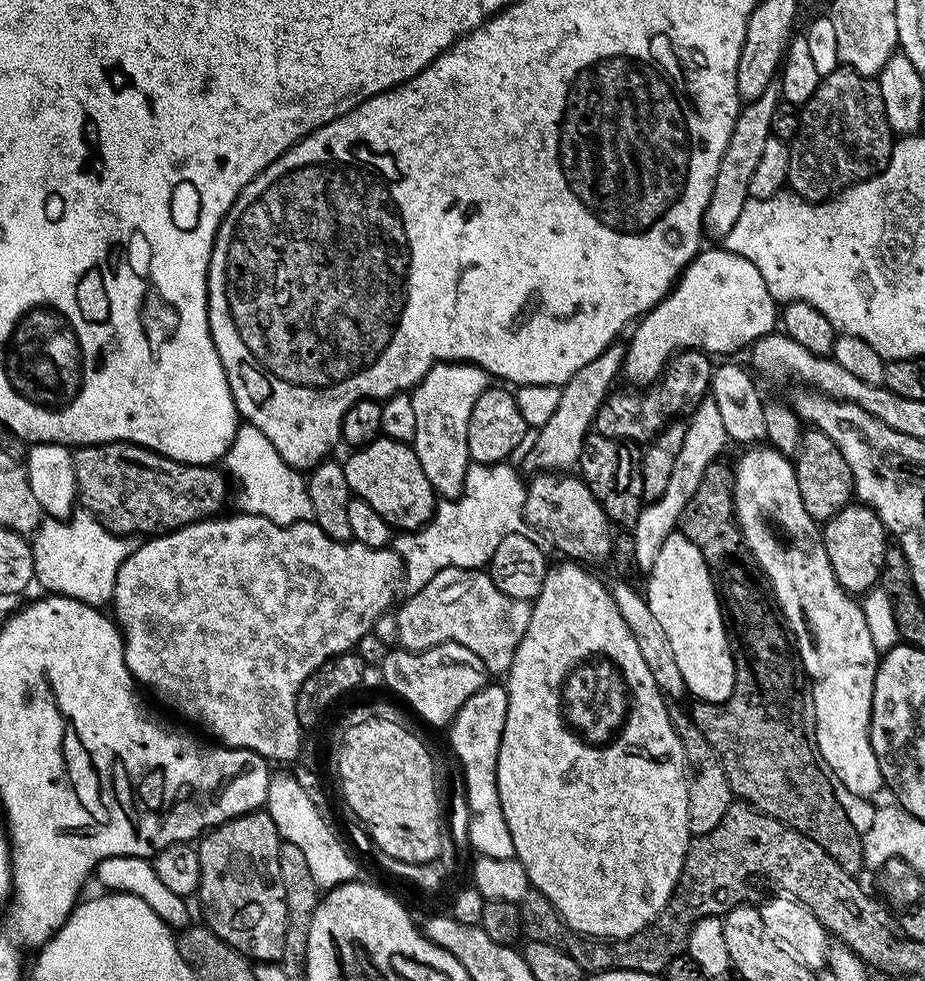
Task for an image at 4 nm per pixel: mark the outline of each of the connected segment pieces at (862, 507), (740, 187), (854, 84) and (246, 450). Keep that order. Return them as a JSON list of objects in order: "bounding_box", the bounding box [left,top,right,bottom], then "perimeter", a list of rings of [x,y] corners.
[{"bounding_box":[822,502,890,594],"perimeter":[[[850,502],[834,518],[823,525],[822,535],[826,546],[826,558],[834,570],[834,578],[847,592],[861,594],[867,588],[877,587],[884,555],[890,543],[889,533],[878,518],[878,514],[867,504]]]},{"bounding_box":[702,82,782,241],"perimeter":[[[773,82],[758,94],[758,98],[747,101],[741,107],[738,118],[734,122],[734,130],[730,134],[730,142],[722,154],[722,162],[718,166],[718,174],[714,178],[714,190],[710,194],[710,202],[704,211],[702,232],[705,237],[719,241],[730,230],[734,230],[734,222],[738,222],[738,214],[742,214],[742,206],[750,199],[750,178],[758,167],[763,147],[772,137],[772,119],[774,110],[782,103],[779,83]]]},{"bounding_box":[787,66,894,200],"perimeter":[[[840,66],[821,79],[818,90],[814,90],[814,94],[799,109],[799,113],[798,134],[794,134],[790,142],[790,174],[787,187],[803,200],[830,200],[851,184],[861,184],[871,176],[876,176],[890,162],[894,133],[887,124],[886,109],[876,78]]]},{"bounding_box":[222,422,312,524],"perimeter":[[[244,422],[237,427],[236,436],[222,464],[230,473],[235,487],[236,484],[240,487],[241,513],[270,518],[270,522],[275,524],[297,524],[312,520],[307,479],[280,457],[278,450],[274,450],[274,442],[270,442],[270,438],[266,438],[266,434],[262,434],[262,430],[253,424]]]}]

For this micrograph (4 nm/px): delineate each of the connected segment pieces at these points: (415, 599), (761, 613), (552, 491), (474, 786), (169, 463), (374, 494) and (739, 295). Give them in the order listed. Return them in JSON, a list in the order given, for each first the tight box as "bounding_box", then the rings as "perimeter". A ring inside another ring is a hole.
[{"bounding_box":[394,568,530,673],"perimeter":[[[447,568],[434,574],[426,586],[415,589],[411,595],[394,612],[396,640],[401,649],[421,652],[439,644],[466,646],[466,650],[474,650],[482,658],[489,673],[507,673],[514,662],[518,642],[522,642],[526,626],[530,626],[529,601],[502,594],[487,571],[479,568]]]},{"bounding_box":[678,462,865,874],"perimeter":[[[717,462],[706,470],[694,498],[682,510],[678,531],[698,546],[726,609],[736,681],[725,704],[696,702],[690,715],[716,751],[737,801],[751,804],[762,814],[818,842],[842,870],[856,874],[865,867],[862,835],[850,826],[835,797],[833,777],[816,751],[816,741],[809,729],[804,729],[806,676],[785,621],[736,524],[732,507],[734,472],[722,465]]]},{"bounding_box":[524,470,614,564],"perimeter":[[[544,470],[533,475],[526,487],[528,497],[524,503],[524,515],[527,523],[541,528],[548,535],[549,542],[561,552],[561,557],[573,562],[590,560],[594,564],[600,564],[611,557],[614,525],[602,510],[598,498],[594,498],[579,475]]]},{"bounding_box":[452,682,516,858],"perimeter":[[[495,682],[489,683],[478,694],[466,698],[462,710],[452,719],[452,752],[460,759],[460,768],[464,771],[464,788],[468,791],[468,808],[472,817],[468,820],[468,844],[473,853],[490,858],[513,858],[516,855],[506,818],[498,798],[496,785],[496,767],[498,750],[502,742],[502,730],[506,726],[506,706],[508,689]]]},{"bounding_box":[72,442,230,538],"perimeter":[[[127,442],[85,444],[77,447],[72,457],[79,503],[115,536],[148,538],[225,511],[230,480],[219,467],[183,464]]]},{"bounding_box":[343,438,438,533],"perimeter":[[[377,438],[365,448],[355,449],[351,455],[349,460],[343,461],[343,466],[346,482],[355,499],[370,502],[372,509],[401,533],[415,532],[423,524],[430,523],[436,513],[438,497],[411,444]]]},{"bounding_box":[621,249,778,386],"perimeter":[[[728,249],[706,250],[687,266],[676,288],[637,326],[630,342],[627,341],[621,371],[624,378],[636,384],[634,386],[649,386],[663,375],[672,357],[682,351],[728,354],[771,335],[775,324],[777,327],[778,302],[767,289],[758,268]]]}]

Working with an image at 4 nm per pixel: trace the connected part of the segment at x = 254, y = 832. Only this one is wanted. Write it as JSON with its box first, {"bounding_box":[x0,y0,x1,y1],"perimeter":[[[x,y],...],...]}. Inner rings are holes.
{"bounding_box":[198,810,286,962],"perimeter":[[[257,810],[219,824],[198,844],[202,866],[198,901],[204,907],[203,923],[252,962],[280,962],[286,946],[286,890],[278,867],[281,843],[274,818],[267,810]]]}

